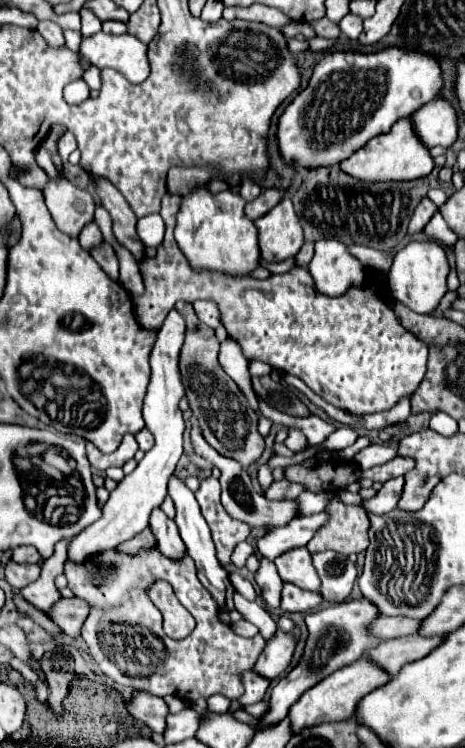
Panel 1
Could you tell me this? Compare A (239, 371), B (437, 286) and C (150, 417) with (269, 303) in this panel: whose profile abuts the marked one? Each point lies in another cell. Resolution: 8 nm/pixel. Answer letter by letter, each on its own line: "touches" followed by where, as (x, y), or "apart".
A: touches (240, 346)
B: touches (388, 293)
C: touches (165, 319)

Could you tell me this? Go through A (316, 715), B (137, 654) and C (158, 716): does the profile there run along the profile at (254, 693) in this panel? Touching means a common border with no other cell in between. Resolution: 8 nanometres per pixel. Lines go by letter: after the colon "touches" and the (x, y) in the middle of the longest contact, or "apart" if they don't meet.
A: apart
B: touches (243, 684)
C: apart

